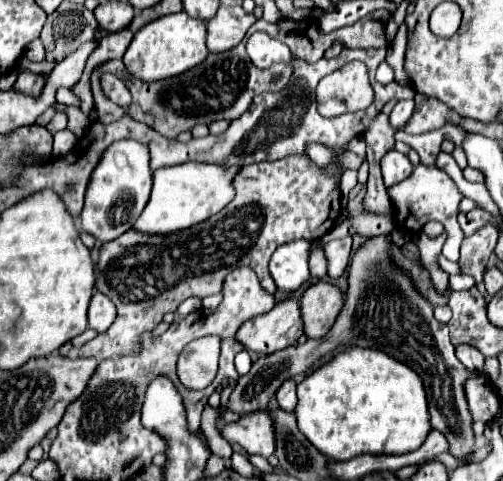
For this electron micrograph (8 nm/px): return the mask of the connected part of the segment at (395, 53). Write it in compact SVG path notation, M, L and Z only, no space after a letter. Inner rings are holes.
M405 23L401 24L398 32L391 43L385 58L385 61L393 68L394 81L399 84L409 85L409 78L404 71L403 64L405 58L405 51L407 47L408 30Z

